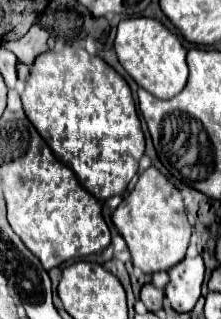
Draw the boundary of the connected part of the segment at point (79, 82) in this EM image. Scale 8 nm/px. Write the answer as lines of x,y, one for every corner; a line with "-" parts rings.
58,38
53,49
35,58
25,82
25,90
21,92
21,102
27,118
37,128
41,138
49,144
57,160
61,160
75,172
79,184
87,192
91,192
97,200
107,200
115,194
123,194
129,180
137,174
137,162
145,152
145,136
129,84
113,68
109,70
109,64
103,58
87,54
87,45
97,45
95,39
83,39
89,42
78,44
77,40
74,44

